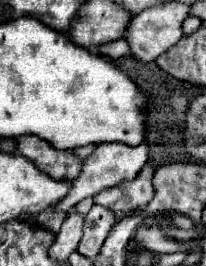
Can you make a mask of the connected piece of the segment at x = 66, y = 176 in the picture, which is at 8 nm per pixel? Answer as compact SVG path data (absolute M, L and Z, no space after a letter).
M24 136L16 152L28 158L32 164L36 164L36 168L46 172L54 180L72 182L82 166L82 160L78 160L70 150L56 150L38 136Z

